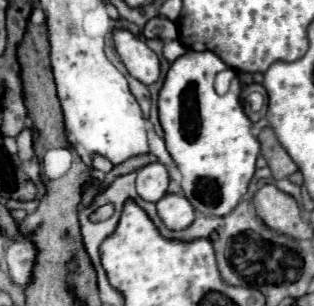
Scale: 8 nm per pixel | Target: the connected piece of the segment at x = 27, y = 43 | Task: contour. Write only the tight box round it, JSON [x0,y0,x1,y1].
[18,26,68,154]

